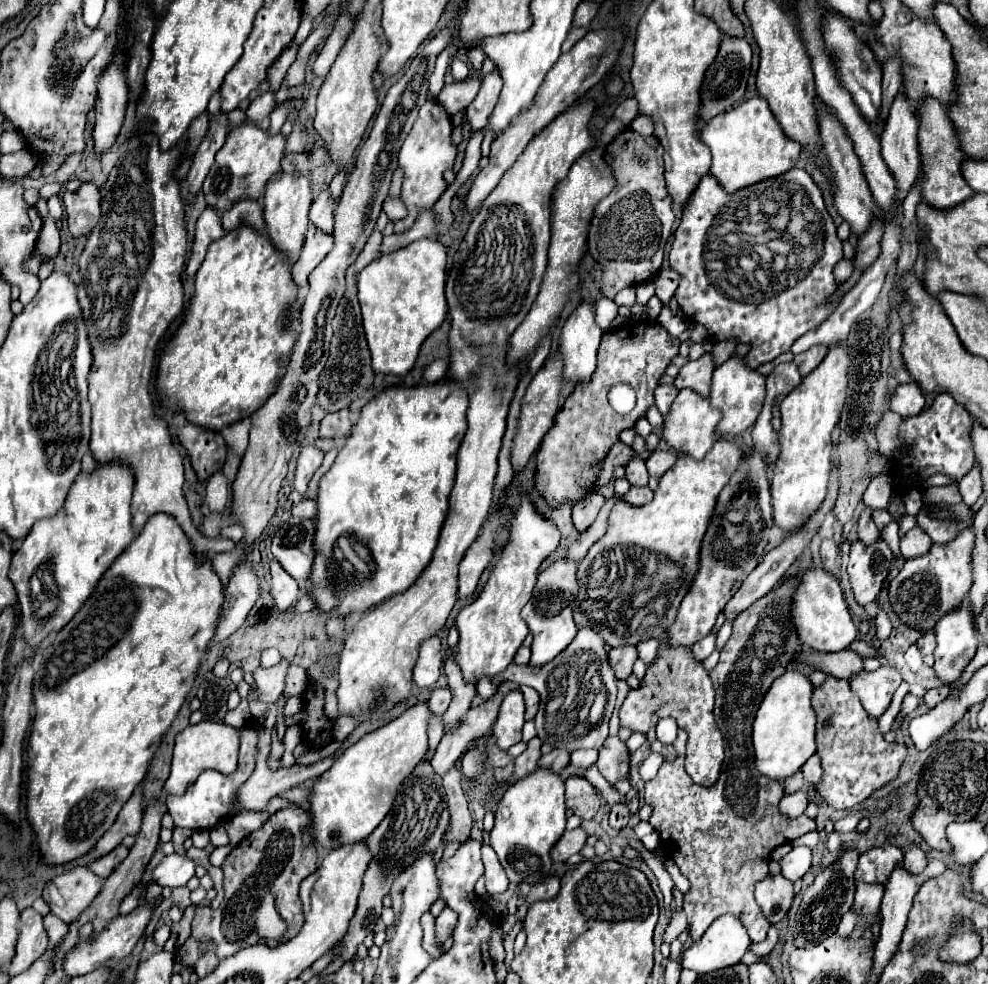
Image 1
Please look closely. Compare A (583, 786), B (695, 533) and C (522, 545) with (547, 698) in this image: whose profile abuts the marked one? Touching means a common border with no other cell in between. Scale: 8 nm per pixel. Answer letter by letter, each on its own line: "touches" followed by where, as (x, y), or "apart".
A: apart
B: touches (595, 632)
C: touches (494, 675)

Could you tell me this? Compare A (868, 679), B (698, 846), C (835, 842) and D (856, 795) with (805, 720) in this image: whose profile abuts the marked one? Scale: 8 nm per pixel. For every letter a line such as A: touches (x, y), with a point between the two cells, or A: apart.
A: apart
B: touches (751, 733)
C: apart
D: touches (816, 720)

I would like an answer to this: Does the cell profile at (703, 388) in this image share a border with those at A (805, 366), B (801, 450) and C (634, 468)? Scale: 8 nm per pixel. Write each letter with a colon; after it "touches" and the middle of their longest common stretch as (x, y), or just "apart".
A: apart
B: apart
C: apart

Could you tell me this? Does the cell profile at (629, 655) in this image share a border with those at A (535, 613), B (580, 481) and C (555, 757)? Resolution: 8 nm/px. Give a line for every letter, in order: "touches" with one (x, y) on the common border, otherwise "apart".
A: apart
B: apart
C: apart

